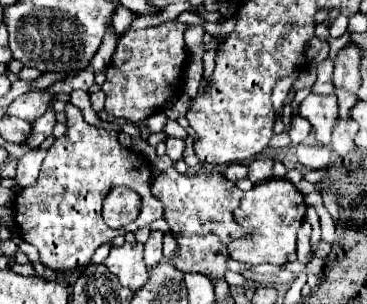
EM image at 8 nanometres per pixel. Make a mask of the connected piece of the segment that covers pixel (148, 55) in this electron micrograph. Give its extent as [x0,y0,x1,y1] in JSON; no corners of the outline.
[103,20,187,122]

